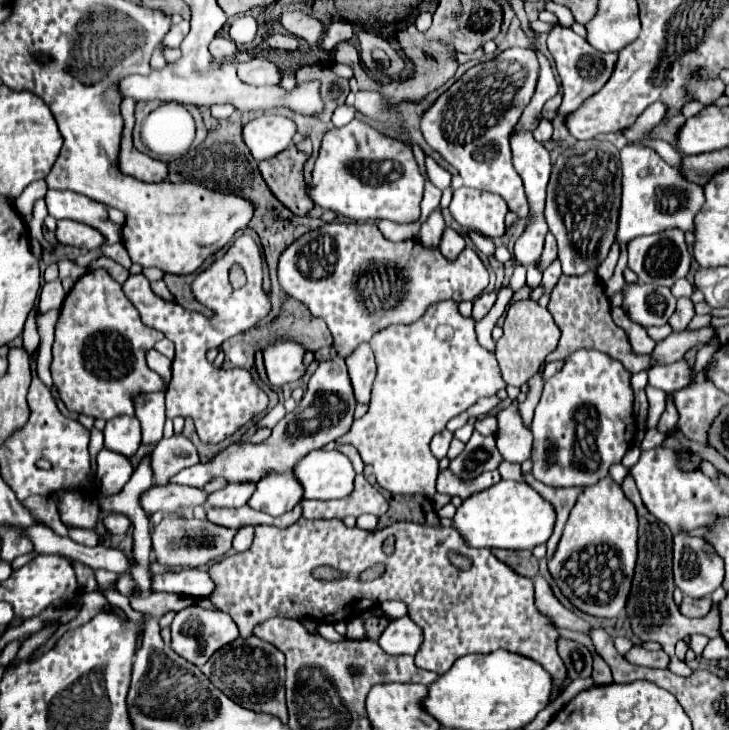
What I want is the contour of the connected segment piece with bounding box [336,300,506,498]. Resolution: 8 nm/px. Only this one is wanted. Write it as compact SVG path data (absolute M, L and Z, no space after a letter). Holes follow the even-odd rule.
M444 300L440 304L428 306L420 320L412 324L390 324L384 330L376 332L376 336L370 340L378 364L370 410L362 418L354 420L350 432L338 438L336 444L354 446L364 464L370 464L374 468L378 484L390 494L422 494L432 498L436 494L438 476L438 460L432 456L428 446L432 436L442 432L448 420L468 410L478 398L494 396L500 388L506 388L498 372L498 362L494 354L490 354L478 344L474 324L476 322L472 318L464 318L458 312L454 300ZM442 324L446 324L446 330L438 330L438 326Z

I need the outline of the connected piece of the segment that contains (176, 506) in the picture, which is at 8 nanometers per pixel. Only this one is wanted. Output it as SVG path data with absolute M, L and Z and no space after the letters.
M164 484L164 486L152 486L140 496L140 504L146 512L184 512L194 506L206 504L206 492L192 486L180 486L180 484Z

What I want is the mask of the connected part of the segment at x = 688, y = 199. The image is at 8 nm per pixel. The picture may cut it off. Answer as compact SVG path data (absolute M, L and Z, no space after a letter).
M624 146L620 152L622 164L620 224L618 242L622 248L638 236L658 234L670 228L694 234L694 216L702 210L704 188L690 184L680 170L668 166L654 150L640 146Z

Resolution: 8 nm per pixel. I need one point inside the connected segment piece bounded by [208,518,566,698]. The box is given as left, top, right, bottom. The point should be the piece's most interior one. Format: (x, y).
(486, 608)

